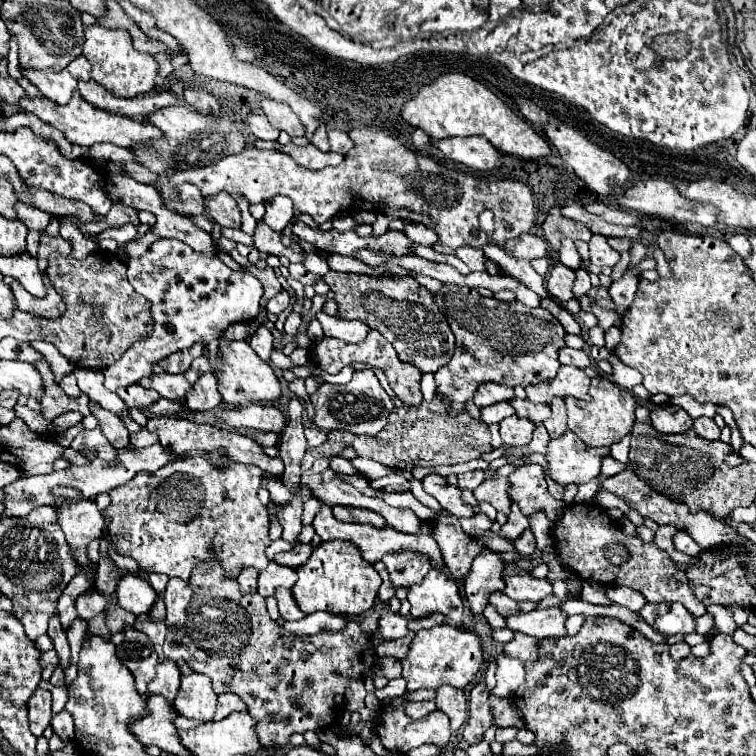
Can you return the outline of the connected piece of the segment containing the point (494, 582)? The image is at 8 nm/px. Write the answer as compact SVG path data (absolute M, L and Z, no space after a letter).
M483 547L471 563L471 571L465 577L465 597L471 605L473 615L479 615L493 591L503 589L503 577L509 563L505 563L495 551Z

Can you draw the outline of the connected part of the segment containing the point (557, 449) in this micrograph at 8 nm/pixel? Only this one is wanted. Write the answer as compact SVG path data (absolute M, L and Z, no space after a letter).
M565 431L561 439L549 441L549 475L561 483L587 483L601 475L601 463L609 457L607 447L589 447L573 431Z

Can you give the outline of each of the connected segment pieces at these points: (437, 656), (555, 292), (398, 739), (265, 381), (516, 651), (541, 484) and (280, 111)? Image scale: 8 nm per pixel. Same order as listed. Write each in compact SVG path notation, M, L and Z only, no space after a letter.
M437 625L417 631L409 645L409 653L405 655L405 659L401 659L403 677L407 679L407 691L437 689L445 683L465 689L475 679L483 663L485 657L481 637L477 633L469 633L451 625Z
M557 263L551 271L549 271L549 287L547 291L551 293L551 297L559 303L565 305L567 301L573 299L573 283L575 283L575 271Z
M403 703L393 711L383 711L375 717L377 737L389 751L407 753L421 745L447 747L451 741L449 718L443 712L433 712L425 720L411 721L403 715Z
M233 341L225 347L221 347L221 351L223 351L225 361L219 371L219 393L229 405L239 407L241 403L275 403L275 401L279 401L281 385L279 385L275 371L271 369L269 363L265 363L263 359L259 359L255 355L255 351L249 347L247 341Z
M515 633L515 639L513 639L511 643L507 643L507 645L503 647L503 651L505 651L507 655L517 657L517 659L521 659L523 663L527 663L527 661L537 659L537 651L539 651L537 643L539 643L539 639L533 639L531 635Z
M521 465L509 475L511 483L511 499L519 505L523 515L533 515L537 511L545 511L551 521L561 519L561 511L565 509L563 501L557 501L547 491L547 481L541 465Z
M263 99L261 101L261 109L267 115L269 123L275 129L287 131L291 137L301 137L305 135L305 127L299 121L299 117L289 109L289 105L279 103L279 101L271 101L271 99Z

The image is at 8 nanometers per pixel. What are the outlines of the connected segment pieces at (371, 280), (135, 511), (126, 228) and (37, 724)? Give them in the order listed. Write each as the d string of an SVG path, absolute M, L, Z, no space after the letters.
M329 271L325 275L339 307L341 319L359 319L377 329L397 351L403 363L413 363L421 373L433 373L449 363L455 337L445 315L439 311L435 297L413 277L369 277L359 273Z
M203 457L171 461L155 473L139 473L129 483L109 491L111 505L103 511L111 517L109 539L115 545L115 551L135 559L143 573L165 573L169 577L191 579L193 567L211 557L215 557L229 577L237 577L245 567L263 571L269 565L265 549L271 545L271 539L267 507L257 499L261 475L261 469L245 463L233 463L233 467L219 471Z
M132 224L121 225L121 227L115 227L115 229L107 229L99 235L93 235L91 237L93 241L101 241L101 239L115 239L119 245L123 243L129 243L133 239L137 239L137 227L133 227Z
M37 687L35 693L31 695L31 699L27 701L29 707L29 725L31 725L31 733L35 737L43 735L45 727L49 725L53 713L51 713L51 693L43 687Z

